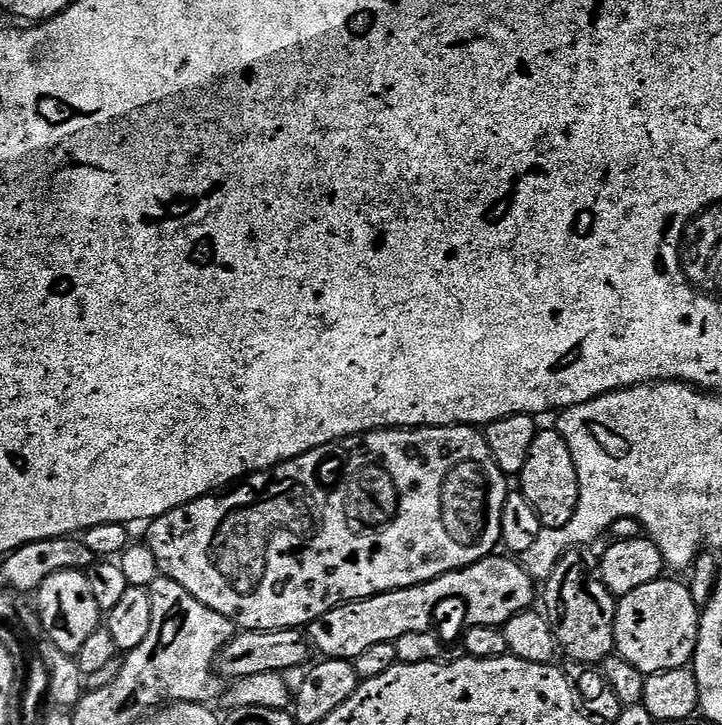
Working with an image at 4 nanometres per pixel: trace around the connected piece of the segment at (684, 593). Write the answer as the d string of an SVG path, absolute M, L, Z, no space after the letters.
M661 578L630 590L630 594L619 597L614 622L615 651L630 666L638 666L645 677L666 670L686 668L696 655L701 609L696 608L692 592L676 580Z

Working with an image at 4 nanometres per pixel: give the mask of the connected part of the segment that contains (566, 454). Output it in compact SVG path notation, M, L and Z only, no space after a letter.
M537 431L534 444L530 446L530 458L526 458L526 466L522 466L518 483L518 491L524 495L526 502L530 502L530 506L534 506L544 528L564 528L566 522L574 518L580 493L578 470L574 466L570 446L566 446L560 432Z

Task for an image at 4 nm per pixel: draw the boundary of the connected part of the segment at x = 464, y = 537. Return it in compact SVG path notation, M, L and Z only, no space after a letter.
M451 424L448 428L382 428L374 432L365 432L358 436L347 436L345 440L335 440L334 443L327 444L326 446L318 446L314 450L310 450L301 456L296 456L292 460L275 464L274 467L267 468L264 472L251 472L248 476L237 480L234 484L225 484L215 494L199 496L194 502L186 502L174 510L162 514L157 520L153 520L147 525L148 537L146 537L146 543L148 548L154 552L154 558L158 560L160 575L178 582L178 586L182 586L182 590L194 594L194 598L198 598L198 602L210 606L210 610L218 610L218 614L222 614L227 620L231 620L233 625L239 626L244 630L274 630L275 628L303 629L305 626L313 624L318 618L322 618L322 614L334 610L338 605L347 601L365 600L371 596L377 596L380 592L393 592L394 590L402 590L403 588L413 588L419 584L430 582L439 576L444 576L448 572L456 572L459 568L476 564L485 555L486 550L495 549L492 547L497 547L500 544L502 506L506 502L510 491L510 485L508 484L510 484L509 477L505 476L502 469L498 466L498 462L494 462L494 458L490 454L490 446L488 445L485 433L477 430L475 427L467 424Z

